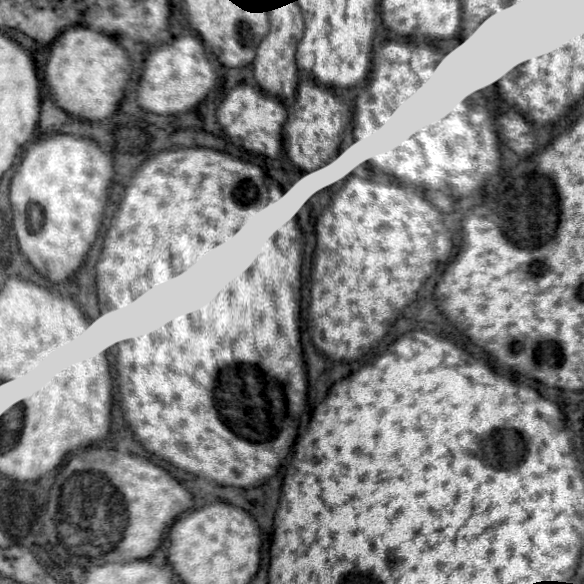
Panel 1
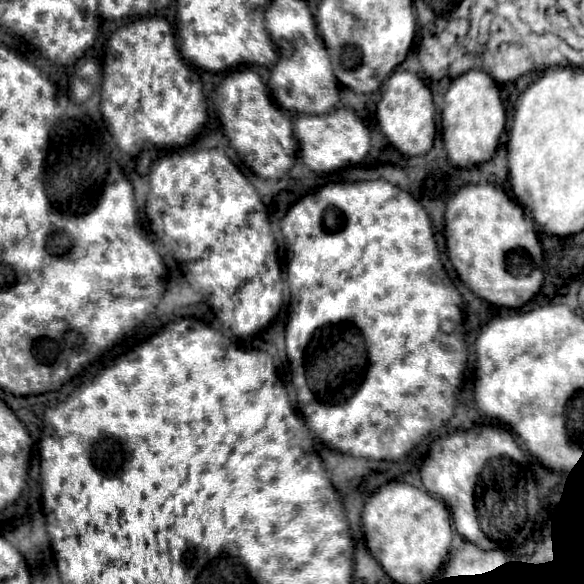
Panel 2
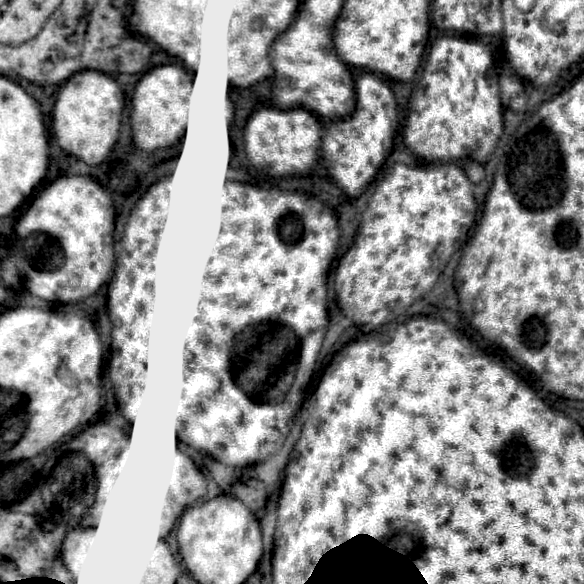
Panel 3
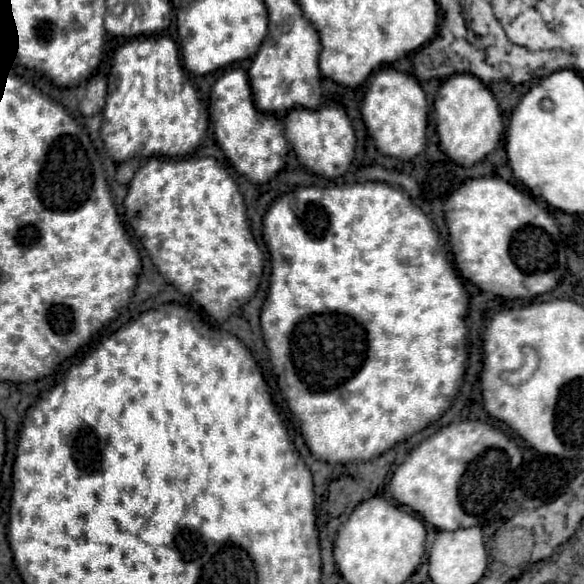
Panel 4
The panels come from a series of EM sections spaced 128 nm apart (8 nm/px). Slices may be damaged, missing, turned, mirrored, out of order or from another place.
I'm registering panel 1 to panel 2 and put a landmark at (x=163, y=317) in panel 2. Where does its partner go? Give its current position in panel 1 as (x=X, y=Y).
(x=443, y=330)

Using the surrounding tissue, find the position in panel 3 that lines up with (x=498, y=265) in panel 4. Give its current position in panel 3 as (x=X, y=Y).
(x=78, y=271)

